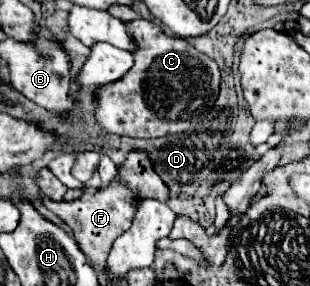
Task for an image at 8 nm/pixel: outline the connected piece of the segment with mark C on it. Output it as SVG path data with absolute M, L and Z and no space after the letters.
M133 20L127 30L137 44L135 66L121 80L99 88L95 116L101 128L131 138L159 138L195 128L219 94L217 62L195 50L187 40L167 36L149 20Z

